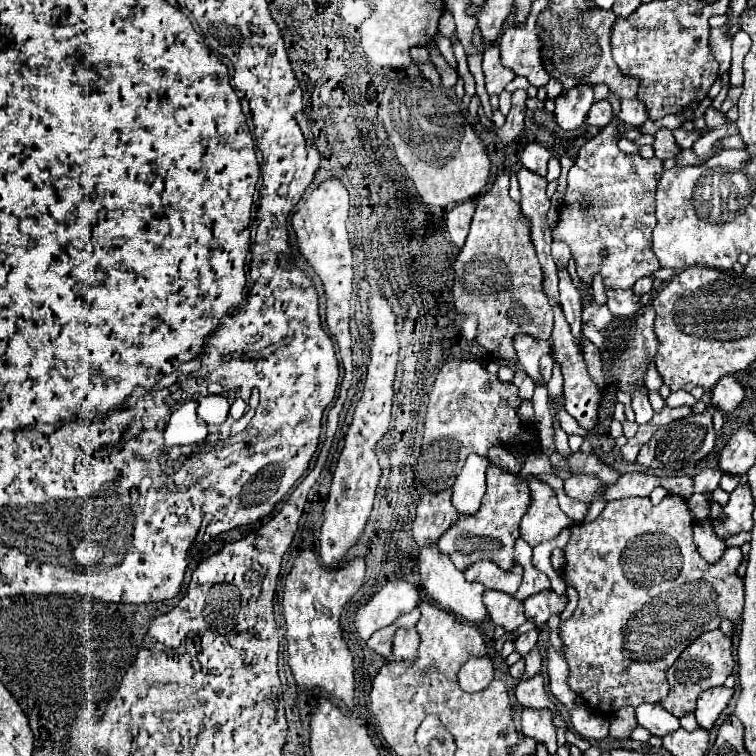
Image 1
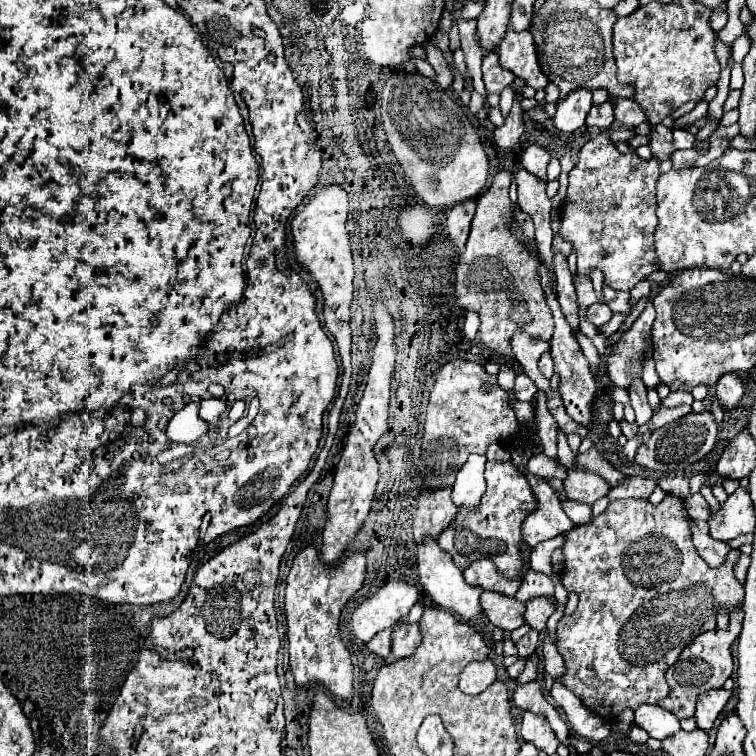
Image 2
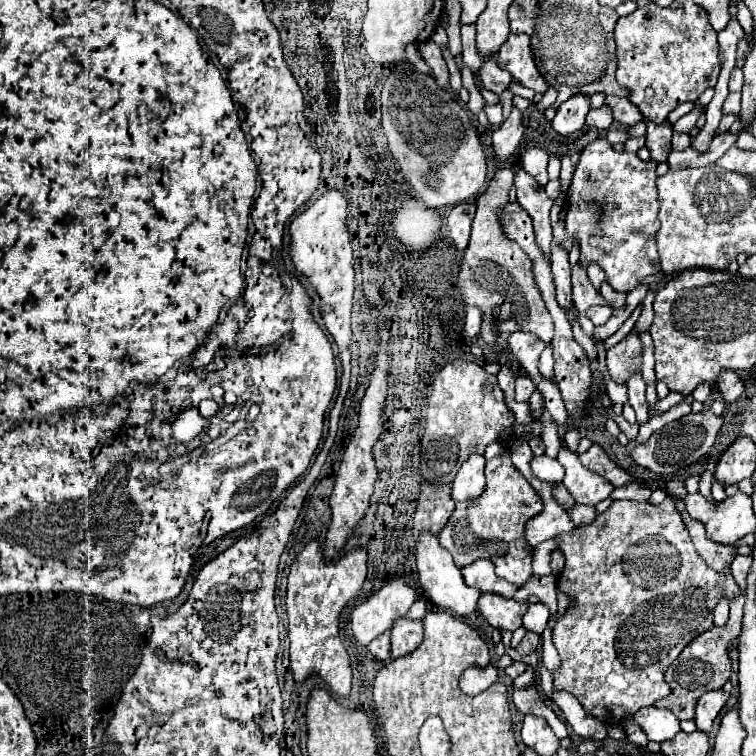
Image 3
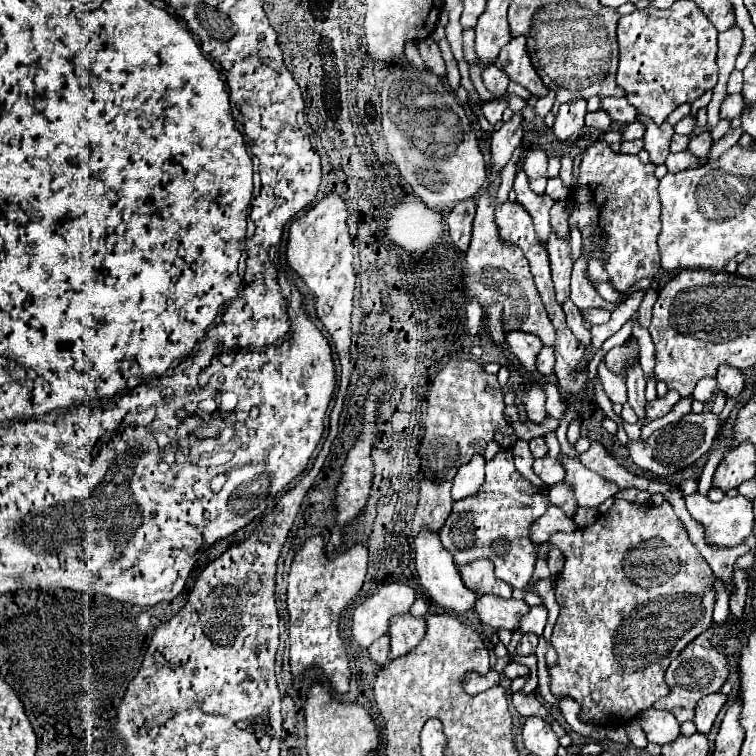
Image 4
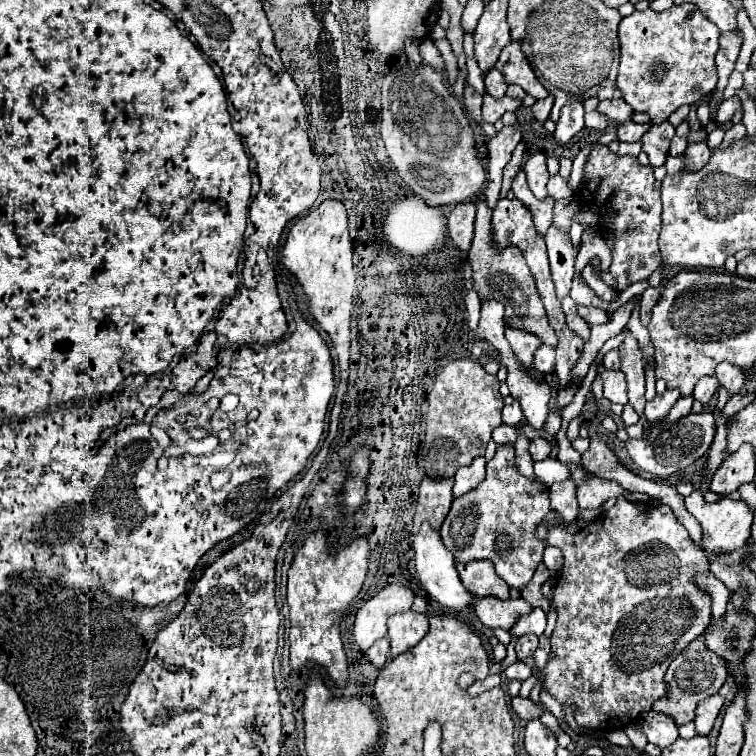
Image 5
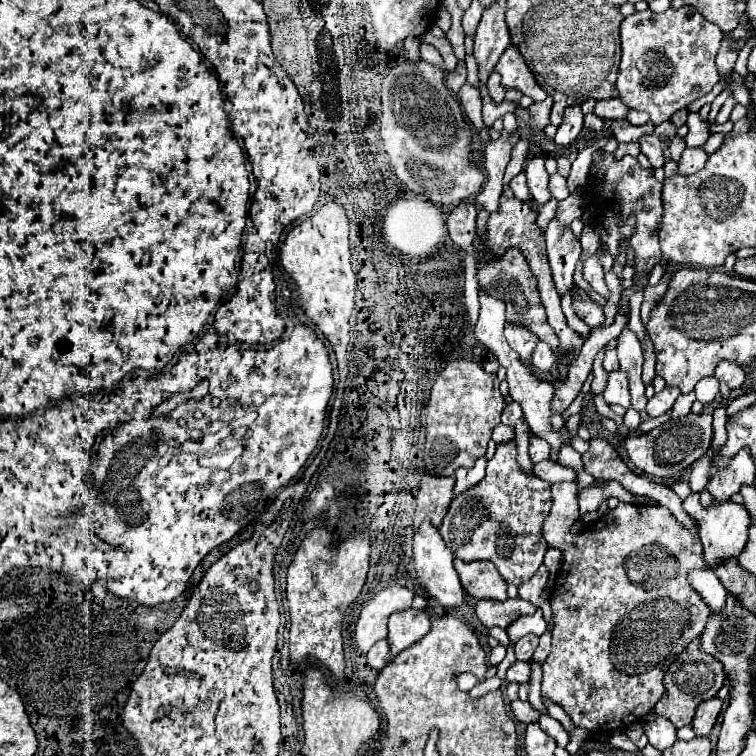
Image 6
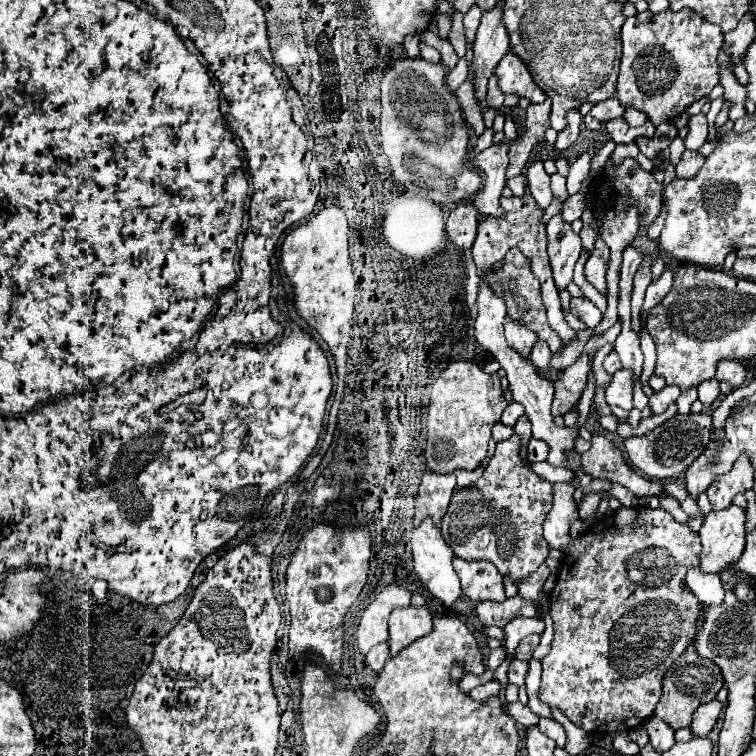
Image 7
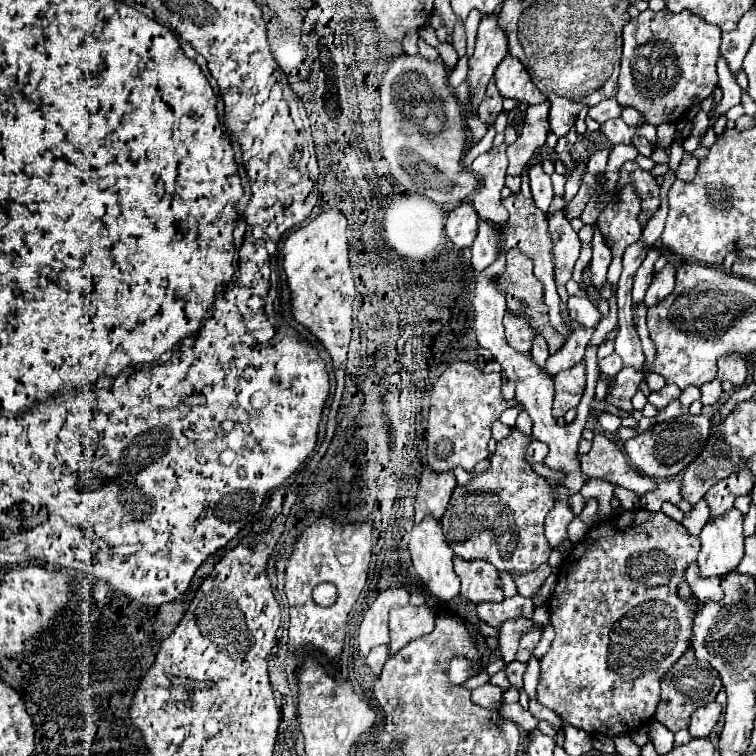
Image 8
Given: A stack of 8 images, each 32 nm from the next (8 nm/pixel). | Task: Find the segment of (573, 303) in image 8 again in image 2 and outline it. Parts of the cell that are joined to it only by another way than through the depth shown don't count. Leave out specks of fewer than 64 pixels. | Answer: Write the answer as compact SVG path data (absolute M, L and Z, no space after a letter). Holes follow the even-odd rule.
M594 304L594 306L590 306L590 308L586 310L586 318L588 318L596 328L600 328L600 326L604 326L604 324L612 318L612 310L610 310L606 304Z

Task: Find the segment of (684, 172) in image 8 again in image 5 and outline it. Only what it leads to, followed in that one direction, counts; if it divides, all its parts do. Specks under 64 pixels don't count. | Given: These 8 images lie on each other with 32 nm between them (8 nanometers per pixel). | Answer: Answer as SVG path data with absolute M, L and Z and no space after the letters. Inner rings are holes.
M706 142L700 144L690 144L684 150L684 172L694 172L694 170L702 170L702 166L706 166L706 162L710 160L712 152L708 150Z

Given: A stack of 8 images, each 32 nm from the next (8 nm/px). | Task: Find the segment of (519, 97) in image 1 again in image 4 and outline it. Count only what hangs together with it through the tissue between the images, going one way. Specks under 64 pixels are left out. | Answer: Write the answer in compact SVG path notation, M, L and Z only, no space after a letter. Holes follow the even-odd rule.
M516 112L512 116L510 122L504 122L504 126L500 130L496 130L490 138L490 152L492 152L492 160L490 160L490 198L494 198L496 190L498 190L498 182L500 182L500 170L508 164L512 152L516 150L516 146L522 142L522 118Z

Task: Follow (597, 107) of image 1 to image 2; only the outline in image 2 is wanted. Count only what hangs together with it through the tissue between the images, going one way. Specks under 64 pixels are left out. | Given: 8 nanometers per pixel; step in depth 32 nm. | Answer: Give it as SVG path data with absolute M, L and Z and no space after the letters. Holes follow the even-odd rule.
M608 102L600 104L600 106L592 106L588 116L586 116L586 126L596 126L600 130L608 130L610 124L614 122L614 116L612 116L612 106Z

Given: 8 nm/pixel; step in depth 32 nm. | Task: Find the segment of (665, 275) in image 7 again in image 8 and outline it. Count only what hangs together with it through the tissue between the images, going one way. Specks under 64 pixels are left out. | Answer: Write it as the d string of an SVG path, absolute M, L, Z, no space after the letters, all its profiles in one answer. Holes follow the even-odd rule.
M666 264L652 280L648 292L646 292L646 306L658 304L660 300L664 300L672 290L674 290L674 278L676 278L676 266L674 264Z

